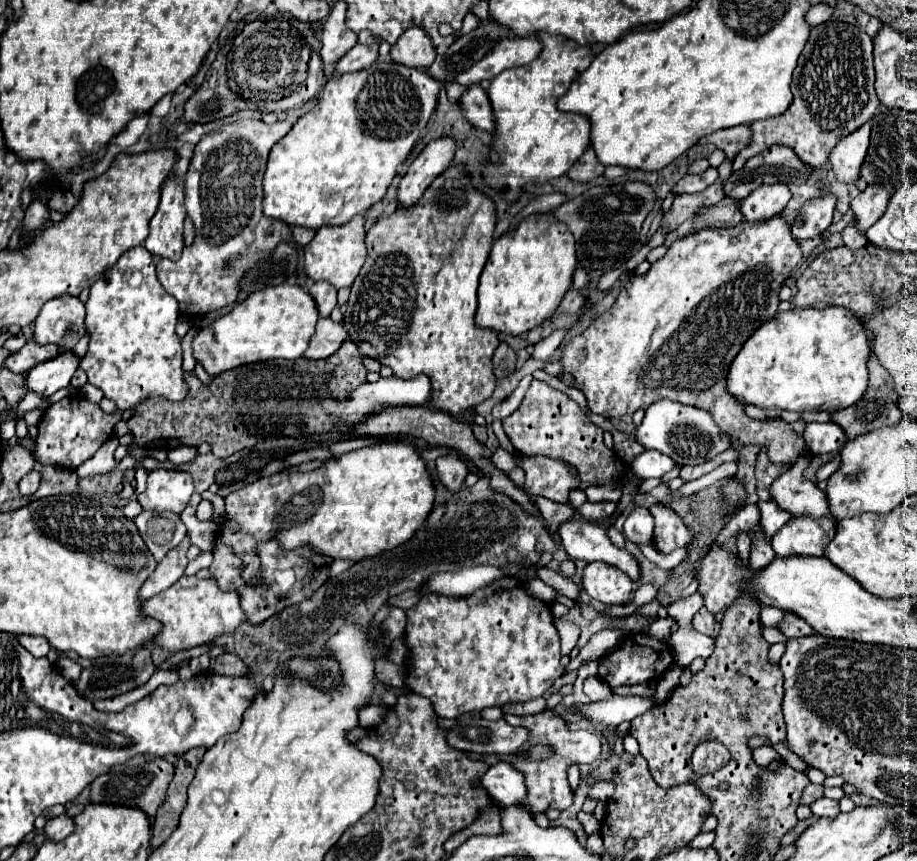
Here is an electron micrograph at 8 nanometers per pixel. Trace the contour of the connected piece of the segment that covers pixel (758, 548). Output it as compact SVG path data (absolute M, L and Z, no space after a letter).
M758 529L758 531L754 533L748 569L750 569L750 571L762 571L762 567L770 565L770 561L774 561L774 551L772 551L772 547L770 547L770 539L760 537L760 529Z

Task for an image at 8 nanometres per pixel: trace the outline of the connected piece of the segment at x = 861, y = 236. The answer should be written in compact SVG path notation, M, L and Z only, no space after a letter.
M852 223L852 225L848 225L844 231L842 231L842 239L844 239L844 245L846 247L864 247L866 243L868 243L868 237L866 237L866 233L862 233L862 231L858 231L858 227Z

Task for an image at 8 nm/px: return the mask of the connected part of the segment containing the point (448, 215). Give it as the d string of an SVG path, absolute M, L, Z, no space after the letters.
M450 165L444 173L440 173L432 183L430 187L426 189L426 193L422 195L420 203L416 205L410 205L410 207L402 207L398 205L396 211L388 217L380 217L368 231L366 235L366 247L368 247L368 259L358 275L358 279L354 281L352 285L352 293L350 293L350 299L348 299L348 305L346 305L346 313L344 313L344 325L348 329L348 335L350 339L358 345L360 353L362 355L368 355L376 361L380 361L382 365L390 365L394 369L394 375L398 377L414 377L414 375L428 375L432 379L432 399L430 399L430 407L436 407L436 409L444 409L452 415L460 415L464 413L468 407L474 407L478 403L482 403L484 399L488 399L496 387L496 377L494 377L494 367L492 367L492 355L496 351L496 347L500 345L500 339L498 339L498 333L494 333L492 329L484 329L484 327L478 327L476 321L474 321L474 315L476 315L476 289L478 289L478 277L484 269L484 263L488 259L488 253L490 253L490 247L492 247L492 241L494 241L494 227L496 227L496 205L494 201L486 195L486 193L480 193L476 187L472 187L472 177L468 175L466 171L466 165Z

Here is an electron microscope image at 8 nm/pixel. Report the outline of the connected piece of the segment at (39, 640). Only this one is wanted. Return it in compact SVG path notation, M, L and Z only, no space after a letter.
M22 635L18 637L20 645L26 647L34 657L46 657L46 653L50 651L50 645L44 637L30 637L30 635Z

